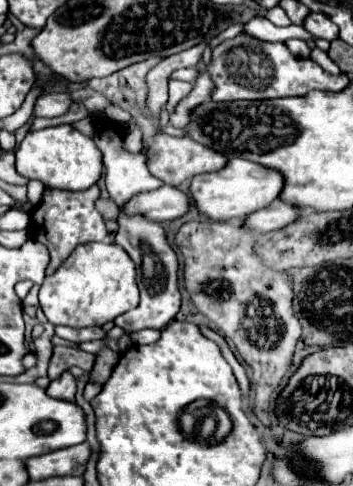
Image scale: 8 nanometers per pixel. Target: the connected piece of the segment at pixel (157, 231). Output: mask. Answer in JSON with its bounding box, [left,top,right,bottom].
[115,213,181,353]

